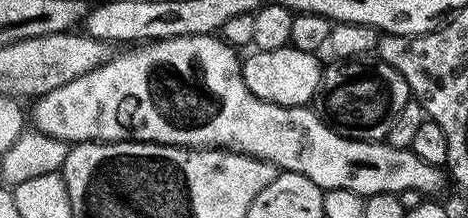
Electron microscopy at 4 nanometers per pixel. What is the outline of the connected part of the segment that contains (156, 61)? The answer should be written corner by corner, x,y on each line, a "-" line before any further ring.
191,35
190,37
170,37
169,39
158,39
153,43
141,43
135,49
124,49
121,53
113,54
111,59
107,59
102,65
98,65
94,69
90,69
88,73
82,73
82,77
74,77
74,81
67,82
66,85
58,85
58,89
50,89
45,95
39,96
35,100
36,103
30,107
30,123
35,130
42,134
49,135
52,138
58,138
66,144
75,145
77,143
165,143
166,145
174,145
175,147
218,147
225,151
241,151
244,155
252,155
256,159
264,159
280,171
293,171
294,173
302,173
302,177
310,177
310,181
314,181
314,185
324,188
325,191
330,189
354,189
354,193
365,197
374,194
397,194
402,190
418,190
423,193
436,191
443,183
446,183
446,175
441,168
434,165
426,165
407,147
392,147
386,141
378,143
367,143
366,141
358,141
357,139
347,139
338,133
334,133
334,129
330,129
324,124
311,106
303,107
283,107
277,103
267,103
258,97
254,97
254,93
250,93
250,89
244,80
244,72
242,70
242,59
237,48
224,42
223,39
216,35

